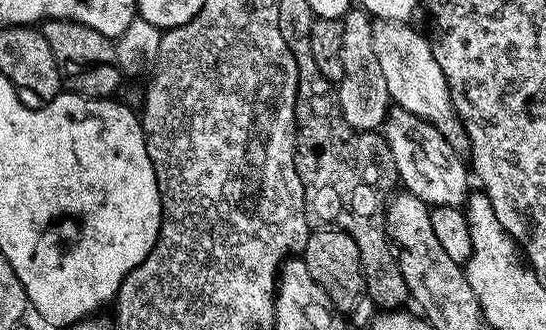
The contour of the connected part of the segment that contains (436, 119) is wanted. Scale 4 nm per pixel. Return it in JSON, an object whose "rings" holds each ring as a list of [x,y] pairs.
{"rings":[[[381,20],[375,21],[372,28],[372,48],[376,52],[376,60],[380,60],[380,68],[384,71],[384,80],[388,84],[393,105],[432,123],[444,136],[444,140],[452,144],[454,150],[465,151],[470,141],[462,121],[454,111],[452,96],[444,80],[444,72],[440,72],[440,64],[436,64],[431,39],[425,38],[424,35],[413,30],[414,28],[413,25],[405,22]]]}

